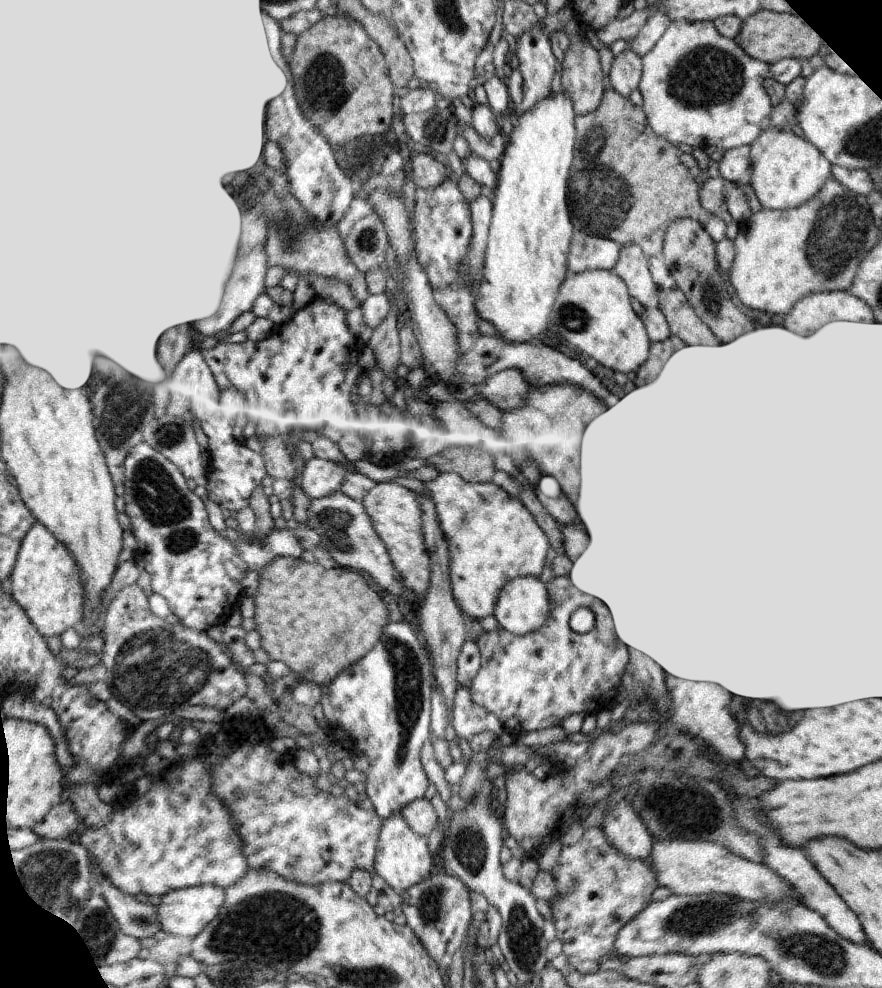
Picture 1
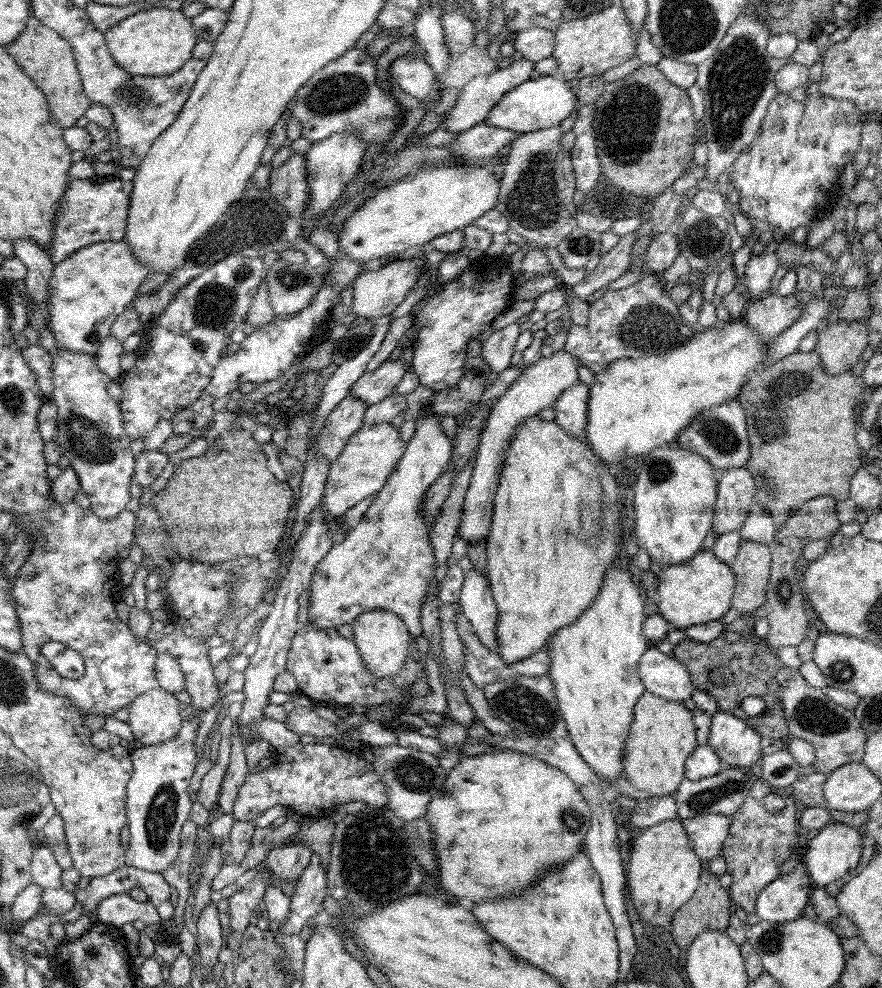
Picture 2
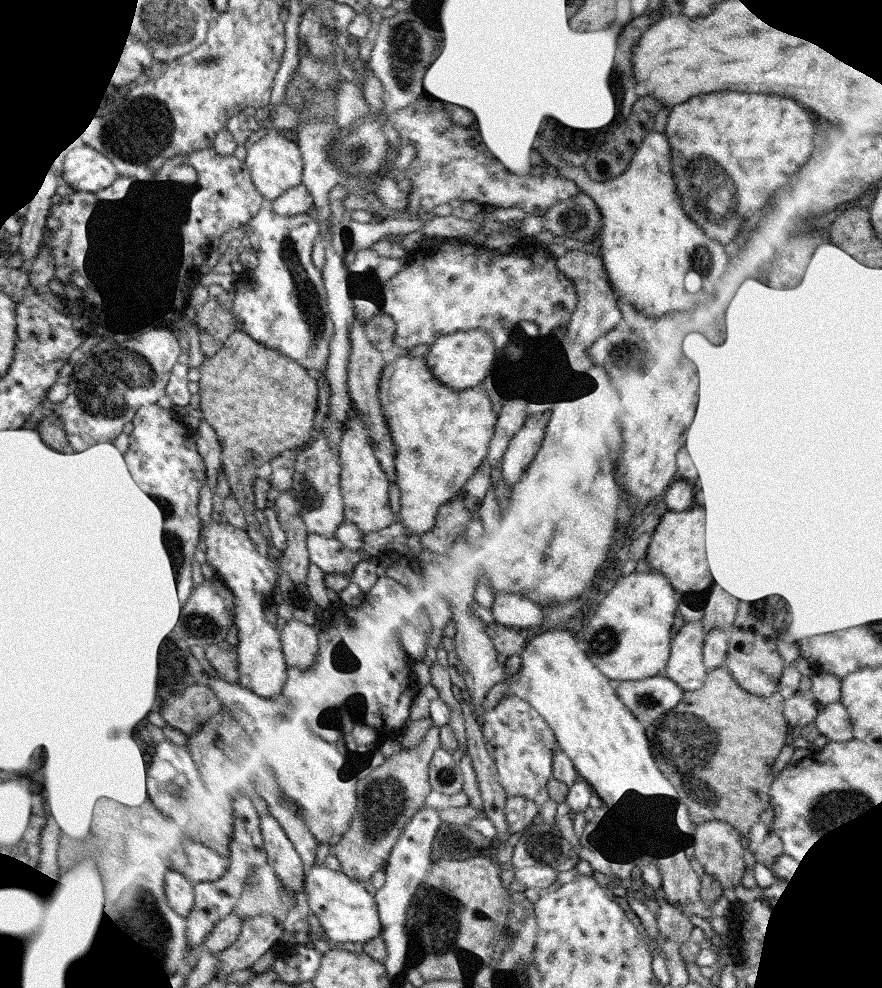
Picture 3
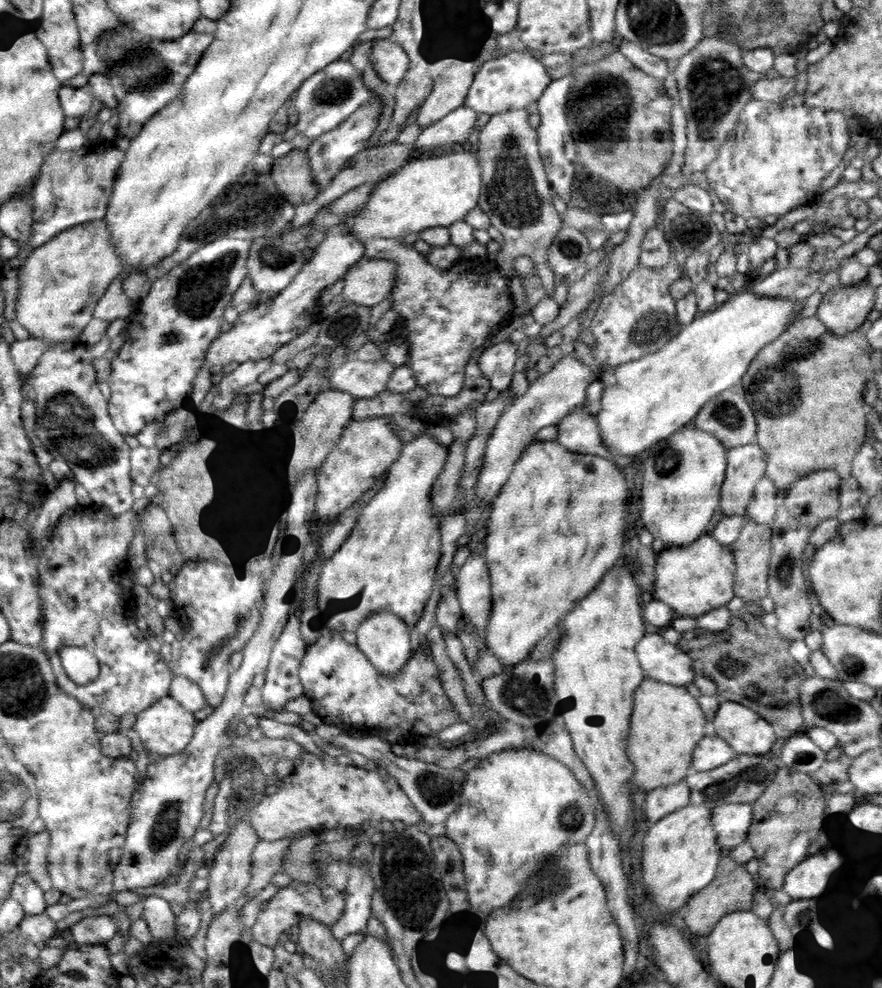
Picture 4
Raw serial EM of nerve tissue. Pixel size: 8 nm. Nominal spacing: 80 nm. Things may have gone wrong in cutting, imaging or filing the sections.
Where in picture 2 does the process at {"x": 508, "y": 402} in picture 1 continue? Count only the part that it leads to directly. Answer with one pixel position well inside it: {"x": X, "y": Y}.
{"x": 571, "y": 414}

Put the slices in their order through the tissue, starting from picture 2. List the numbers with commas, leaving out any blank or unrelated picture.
2, 4, 3, 1

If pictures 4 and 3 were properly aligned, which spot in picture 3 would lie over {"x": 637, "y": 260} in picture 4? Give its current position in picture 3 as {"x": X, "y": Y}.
{"x": 506, "y": 795}

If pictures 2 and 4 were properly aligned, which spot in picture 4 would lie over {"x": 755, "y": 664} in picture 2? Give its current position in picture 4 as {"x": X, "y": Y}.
{"x": 762, "y": 658}

